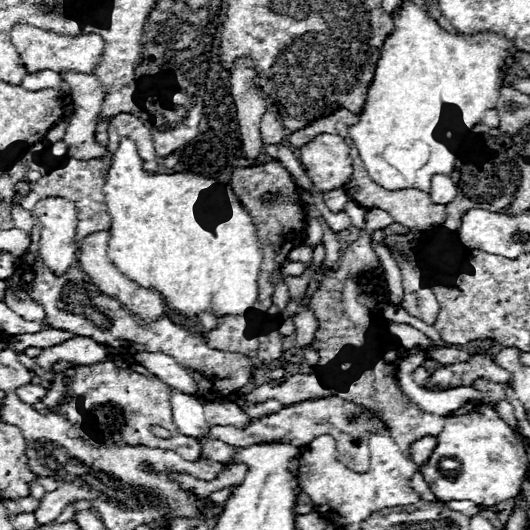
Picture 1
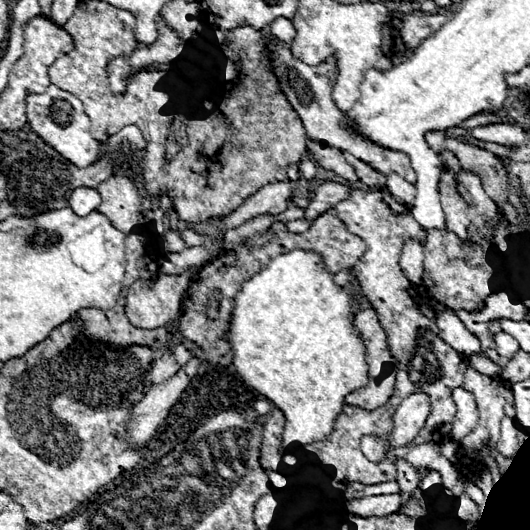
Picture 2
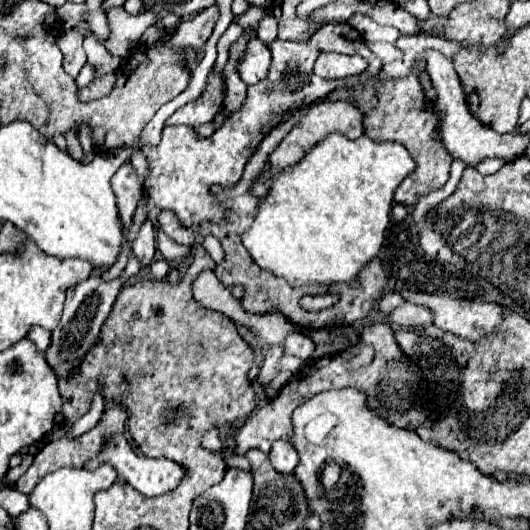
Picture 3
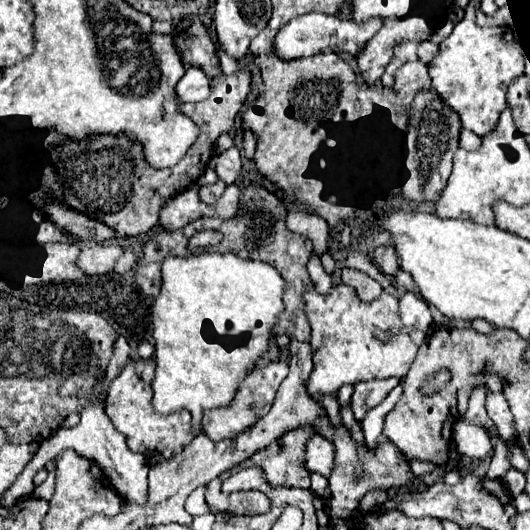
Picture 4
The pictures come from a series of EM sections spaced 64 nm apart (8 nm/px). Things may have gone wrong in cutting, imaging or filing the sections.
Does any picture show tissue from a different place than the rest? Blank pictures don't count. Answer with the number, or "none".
none

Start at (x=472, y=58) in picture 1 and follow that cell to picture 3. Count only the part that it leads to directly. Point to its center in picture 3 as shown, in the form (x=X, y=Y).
(x=405, y=487)

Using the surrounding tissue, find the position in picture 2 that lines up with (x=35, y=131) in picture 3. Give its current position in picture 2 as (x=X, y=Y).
(x=482, y=110)

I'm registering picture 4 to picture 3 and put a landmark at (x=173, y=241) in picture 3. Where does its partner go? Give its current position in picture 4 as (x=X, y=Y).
(x=360, y=265)

